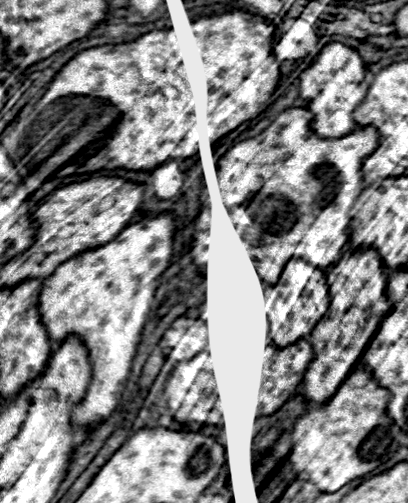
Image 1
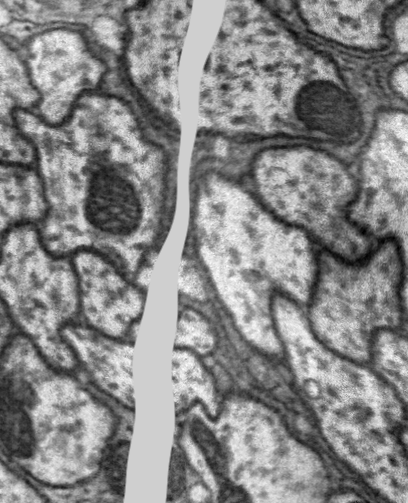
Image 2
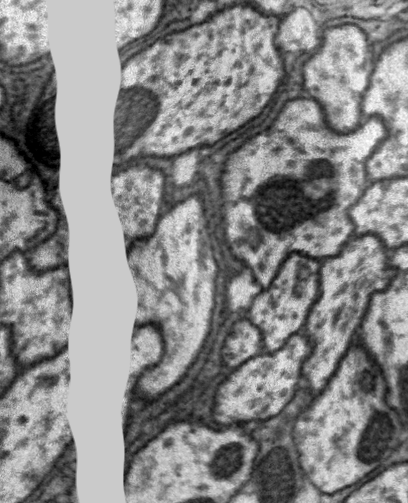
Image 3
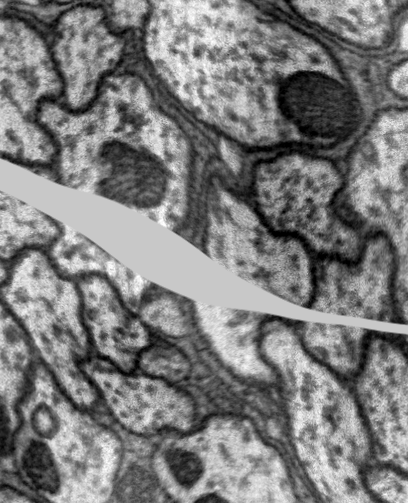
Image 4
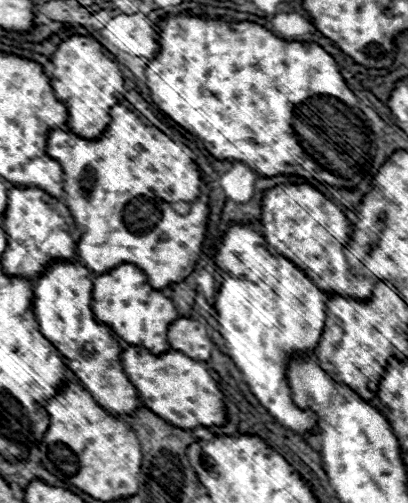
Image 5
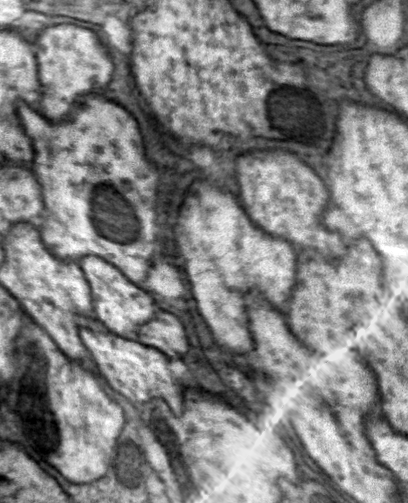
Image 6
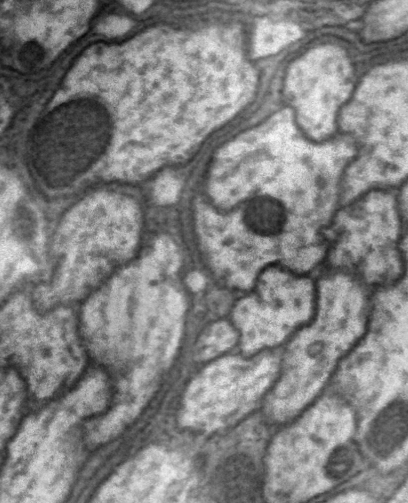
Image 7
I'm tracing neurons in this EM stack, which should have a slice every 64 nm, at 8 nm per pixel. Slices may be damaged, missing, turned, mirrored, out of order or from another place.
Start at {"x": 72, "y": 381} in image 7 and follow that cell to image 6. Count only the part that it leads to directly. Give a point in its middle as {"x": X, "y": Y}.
{"x": 331, "y": 295}

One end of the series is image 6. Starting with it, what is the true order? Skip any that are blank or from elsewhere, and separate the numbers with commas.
6, 2, 4, 3, 1, 5, 7

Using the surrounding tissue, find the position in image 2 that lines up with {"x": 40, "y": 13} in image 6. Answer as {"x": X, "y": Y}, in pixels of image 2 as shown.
{"x": 28, "y": 19}

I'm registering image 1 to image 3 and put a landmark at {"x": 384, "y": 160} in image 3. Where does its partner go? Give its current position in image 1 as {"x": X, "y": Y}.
{"x": 381, "y": 158}

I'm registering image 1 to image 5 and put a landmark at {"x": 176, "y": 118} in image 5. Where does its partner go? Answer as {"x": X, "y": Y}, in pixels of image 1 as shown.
{"x": 236, "y": 122}

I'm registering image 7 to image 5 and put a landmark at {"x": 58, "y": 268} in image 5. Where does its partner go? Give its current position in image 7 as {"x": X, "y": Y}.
{"x": 349, "y": 268}

